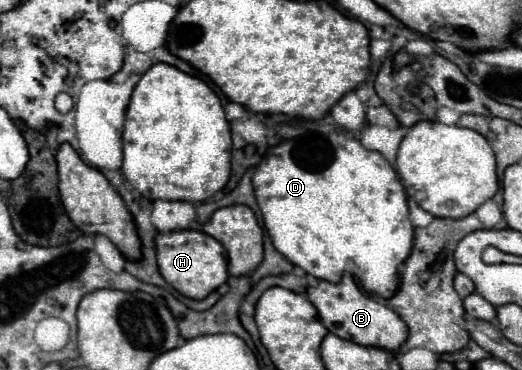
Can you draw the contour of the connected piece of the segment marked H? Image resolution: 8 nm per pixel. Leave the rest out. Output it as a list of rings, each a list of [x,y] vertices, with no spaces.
[[[180,230],[156,236],[156,256],[162,278],[176,288],[182,296],[192,300],[204,300],[210,292],[228,280],[226,250],[218,240],[200,230]]]

